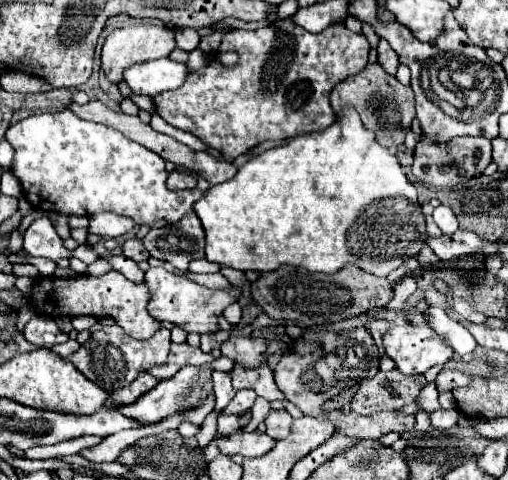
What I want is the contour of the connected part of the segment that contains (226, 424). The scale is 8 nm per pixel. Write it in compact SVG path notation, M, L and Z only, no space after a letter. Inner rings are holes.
M220 415L218 417L218 433L220 435L232 435L240 429L236 415Z

